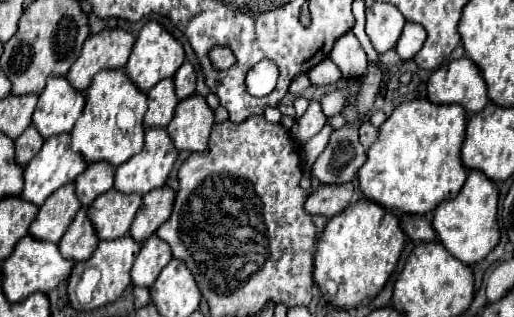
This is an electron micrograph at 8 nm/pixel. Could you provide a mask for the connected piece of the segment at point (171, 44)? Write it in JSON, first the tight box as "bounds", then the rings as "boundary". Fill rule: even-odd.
{"bounds":[125,21,185,93],"boundary":[[[149,21],[137,35],[133,53],[125,65],[125,73],[135,83],[135,87],[139,87],[139,91],[147,93],[161,79],[173,77],[175,71],[183,65],[183,61],[185,61],[185,51],[181,47],[181,43],[171,33],[167,33],[157,21]]]}

